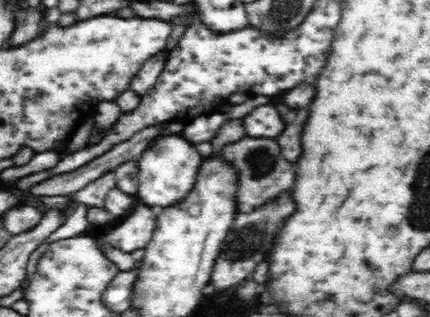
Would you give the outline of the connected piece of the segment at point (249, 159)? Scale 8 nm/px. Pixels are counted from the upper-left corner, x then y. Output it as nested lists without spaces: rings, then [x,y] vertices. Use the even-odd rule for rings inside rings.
[[[247,136],[240,141],[226,144],[220,150],[221,157],[226,163],[235,167],[237,173],[237,191],[235,195],[237,213],[250,211],[272,197],[278,197],[282,191],[294,187],[294,169],[282,155],[278,155],[278,145],[270,138],[251,138]]]

